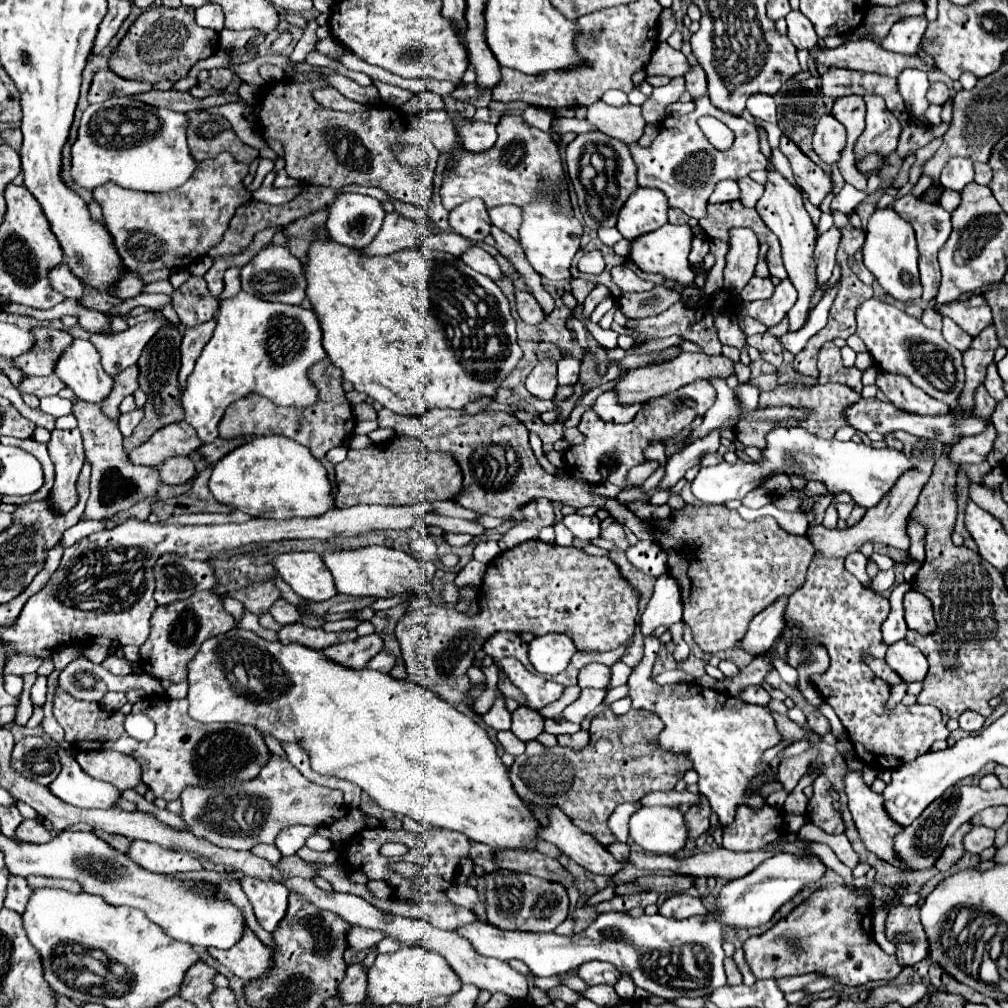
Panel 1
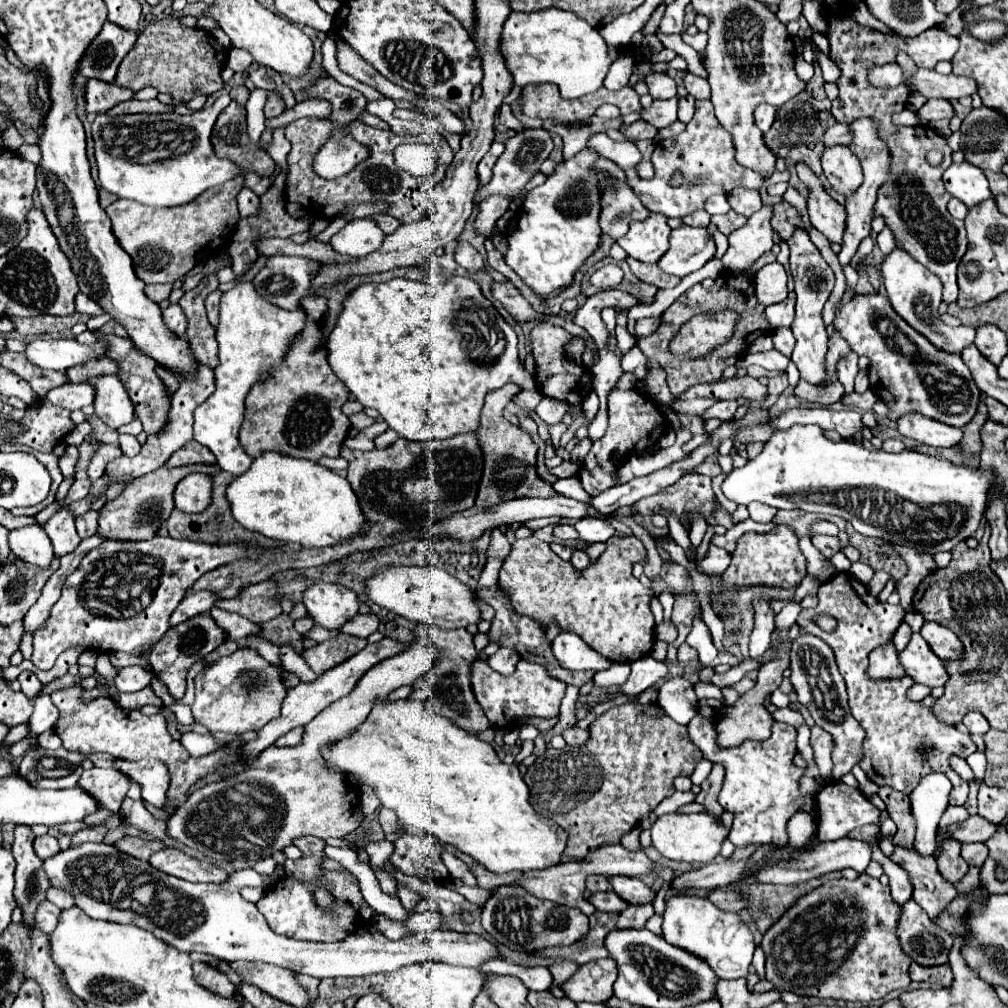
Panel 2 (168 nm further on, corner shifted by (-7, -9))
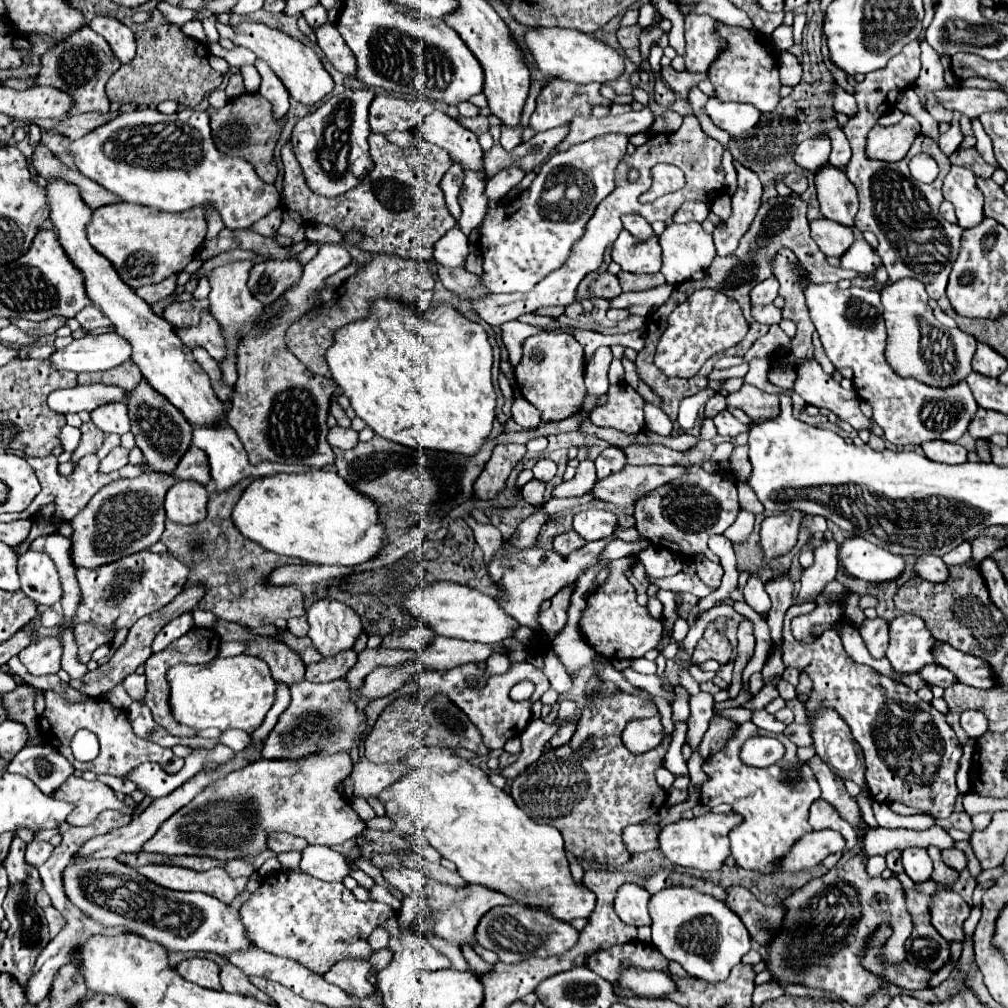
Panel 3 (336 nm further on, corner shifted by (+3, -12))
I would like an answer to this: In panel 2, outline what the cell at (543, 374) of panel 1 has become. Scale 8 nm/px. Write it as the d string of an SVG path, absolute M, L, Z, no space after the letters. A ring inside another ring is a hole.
M543 394L543 398L541 398L539 406L535 408L535 412L547 424L555 424L555 422L561 422L563 414L567 412L567 408L569 408L567 402L561 402L561 400L555 400L555 398L549 398L549 396Z

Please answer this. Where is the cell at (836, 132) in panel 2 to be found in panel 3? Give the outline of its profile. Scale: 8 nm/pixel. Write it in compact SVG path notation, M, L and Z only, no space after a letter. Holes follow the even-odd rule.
M815 137L815 139L807 139L801 141L793 153L793 163L797 163L803 169L815 171L821 165L827 163L829 159L829 151L831 151L831 143L827 137Z

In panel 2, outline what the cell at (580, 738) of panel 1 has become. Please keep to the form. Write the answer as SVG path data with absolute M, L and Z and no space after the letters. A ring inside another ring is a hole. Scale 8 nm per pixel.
M575 728L575 730L567 730L563 734L563 738L565 738L565 742L569 746L581 746L583 742L589 740L589 732L587 730L581 730L581 728Z

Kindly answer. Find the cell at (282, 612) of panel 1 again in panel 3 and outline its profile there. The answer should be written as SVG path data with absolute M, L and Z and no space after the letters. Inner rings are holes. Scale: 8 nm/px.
M303 615L303 617L293 617L293 619L289 619L289 621L287 621L287 627L289 627L289 631L291 631L293 635L297 635L297 637L305 637L307 631L309 631L309 623L307 623L305 615Z

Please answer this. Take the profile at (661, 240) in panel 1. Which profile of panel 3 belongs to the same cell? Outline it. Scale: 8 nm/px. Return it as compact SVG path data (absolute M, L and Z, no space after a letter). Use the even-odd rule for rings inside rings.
M671 223L659 237L663 249L661 273L667 283L687 281L695 271L705 271L715 257L711 233L701 223Z

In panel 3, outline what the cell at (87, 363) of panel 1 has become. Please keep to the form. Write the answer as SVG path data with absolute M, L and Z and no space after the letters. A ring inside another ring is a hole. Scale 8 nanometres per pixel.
M107 403L103 407L97 407L91 411L91 421L103 431L103 433L117 433L123 435L131 429L127 405L123 403Z

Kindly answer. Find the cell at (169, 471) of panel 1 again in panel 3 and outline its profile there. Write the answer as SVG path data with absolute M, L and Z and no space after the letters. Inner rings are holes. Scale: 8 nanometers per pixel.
M177 481L165 497L167 517L181 525L193 525L207 517L209 493L197 481Z

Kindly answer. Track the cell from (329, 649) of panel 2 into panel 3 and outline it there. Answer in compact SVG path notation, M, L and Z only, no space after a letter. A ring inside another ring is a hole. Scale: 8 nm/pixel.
M353 649L343 651L341 655L335 657L325 657L319 663L307 665L305 679L311 683L327 683L335 679L345 679L347 671L357 663L357 653Z

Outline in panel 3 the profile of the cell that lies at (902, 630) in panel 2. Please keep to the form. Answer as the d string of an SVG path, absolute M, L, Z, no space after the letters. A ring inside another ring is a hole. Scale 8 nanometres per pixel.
M903 613L891 621L891 641L885 657L891 661L891 667L897 675L919 673L921 667L935 663L935 645L937 639L933 639L923 619Z

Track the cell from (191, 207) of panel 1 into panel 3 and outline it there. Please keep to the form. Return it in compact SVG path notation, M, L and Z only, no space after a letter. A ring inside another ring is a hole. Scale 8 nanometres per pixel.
M115 203L93 211L87 223L87 239L97 253L107 257L123 283L131 289L161 283L169 275L181 273L193 259L207 233L205 207L183 213L165 213L135 203Z

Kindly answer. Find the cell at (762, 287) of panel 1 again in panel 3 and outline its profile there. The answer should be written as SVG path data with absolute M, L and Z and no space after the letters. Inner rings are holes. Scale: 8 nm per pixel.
M769 277L765 281L761 281L759 285L753 287L751 291L751 303L753 305L767 305L767 303L773 303L775 297L777 297L777 291L779 291L779 283L775 277Z

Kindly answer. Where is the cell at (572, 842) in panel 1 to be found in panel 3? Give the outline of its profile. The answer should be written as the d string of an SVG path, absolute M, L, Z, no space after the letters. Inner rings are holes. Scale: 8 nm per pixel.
M627 883L627 885L619 887L619 891L617 891L615 911L629 925L635 925L635 927L651 925L651 917L647 911L649 897L651 895L643 887Z

